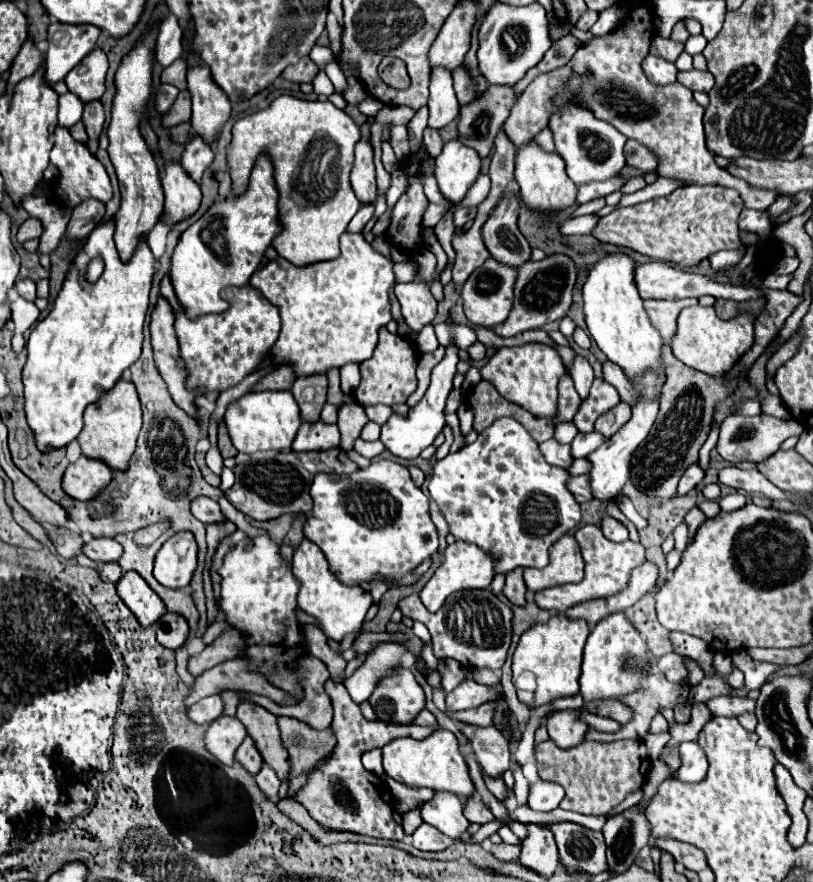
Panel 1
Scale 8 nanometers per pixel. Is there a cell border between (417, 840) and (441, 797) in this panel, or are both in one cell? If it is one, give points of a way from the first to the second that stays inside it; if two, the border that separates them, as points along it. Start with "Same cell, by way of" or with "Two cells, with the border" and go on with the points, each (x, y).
Two cells, with the border (423, 822), (431, 824), (433, 827), (437, 828), (437, 831), (442, 832), (442, 834), (449, 836), (449, 839), (454, 839), (455, 841)

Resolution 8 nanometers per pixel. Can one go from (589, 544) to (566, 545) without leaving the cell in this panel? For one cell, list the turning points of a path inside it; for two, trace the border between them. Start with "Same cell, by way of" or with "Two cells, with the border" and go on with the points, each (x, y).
Two cells, with the border (533, 597), (542, 590), (550, 589), (557, 585), (578, 583), (583, 580), (585, 562), (583, 561), (579, 544), (576, 542), (572, 532)

